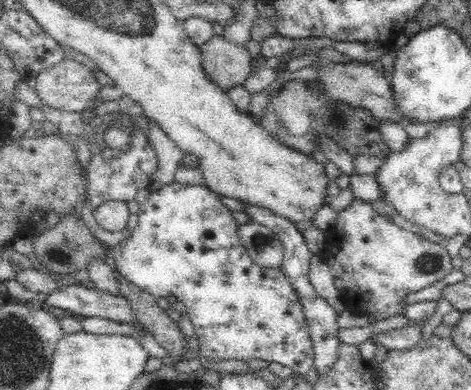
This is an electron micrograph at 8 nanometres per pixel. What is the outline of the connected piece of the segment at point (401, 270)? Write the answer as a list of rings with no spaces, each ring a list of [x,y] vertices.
[[[353,199],[339,211],[335,225],[325,235],[326,243],[320,255],[331,265],[333,278],[343,280],[342,300],[353,313],[374,319],[372,323],[402,315],[407,305],[402,299],[406,295],[433,285],[453,270],[445,244],[431,243],[402,229],[361,199]]]

